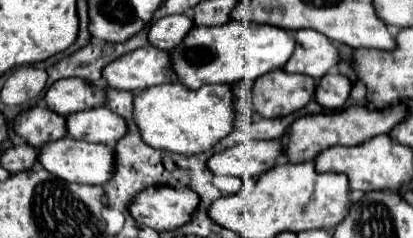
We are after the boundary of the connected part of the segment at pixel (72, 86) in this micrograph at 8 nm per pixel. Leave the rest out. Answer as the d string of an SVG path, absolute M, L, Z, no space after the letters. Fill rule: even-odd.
M68 77L68 79L58 79L46 91L44 101L46 101L48 109L66 117L70 113L102 105L104 103L104 89L92 85L84 79Z

